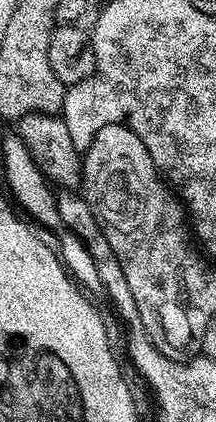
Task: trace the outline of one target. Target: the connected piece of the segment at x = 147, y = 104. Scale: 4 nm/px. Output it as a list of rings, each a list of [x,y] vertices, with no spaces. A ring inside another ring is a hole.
[[[94,69],[86,79],[67,86],[64,93],[60,116],[69,128],[74,145],[86,150],[104,125],[124,124],[147,146],[148,137],[156,137],[156,89],[92,89],[96,77],[104,77],[104,73]],[[84,85],[88,85],[88,89],[84,89]]]

